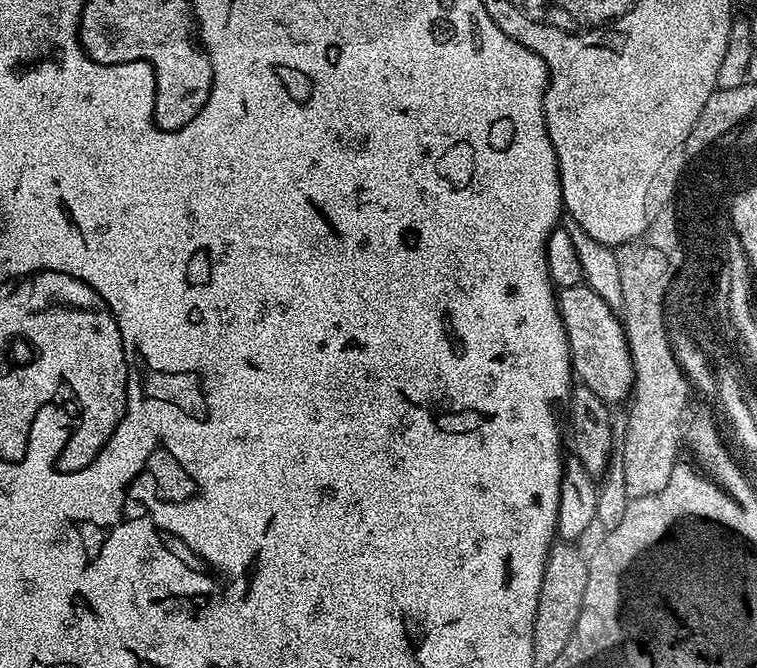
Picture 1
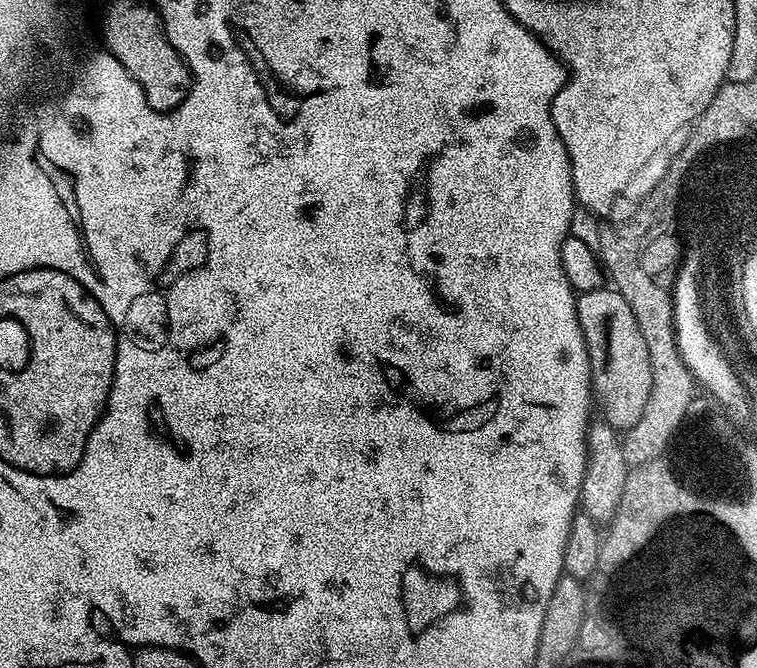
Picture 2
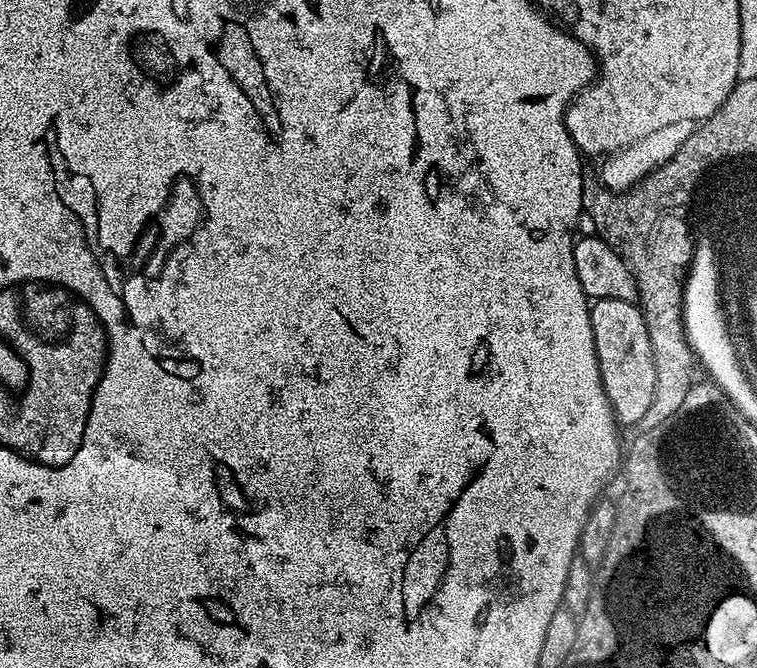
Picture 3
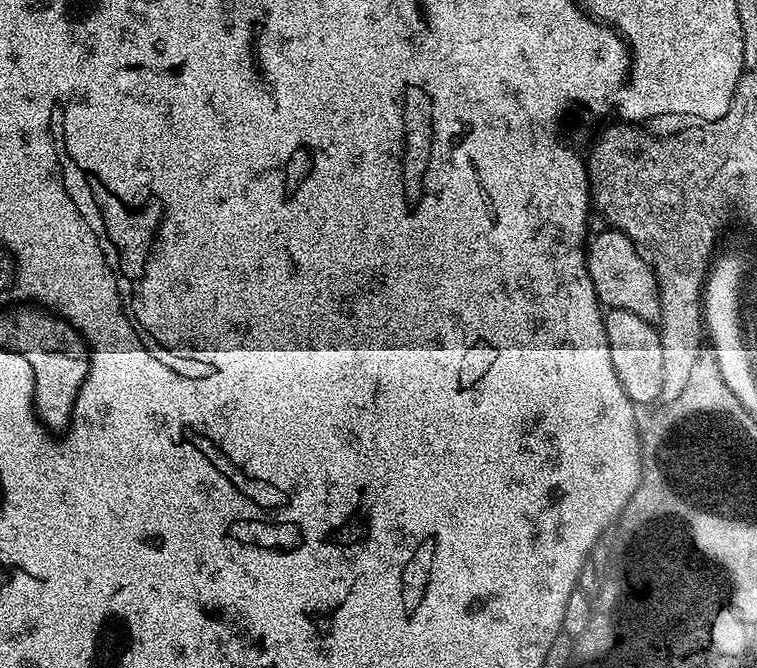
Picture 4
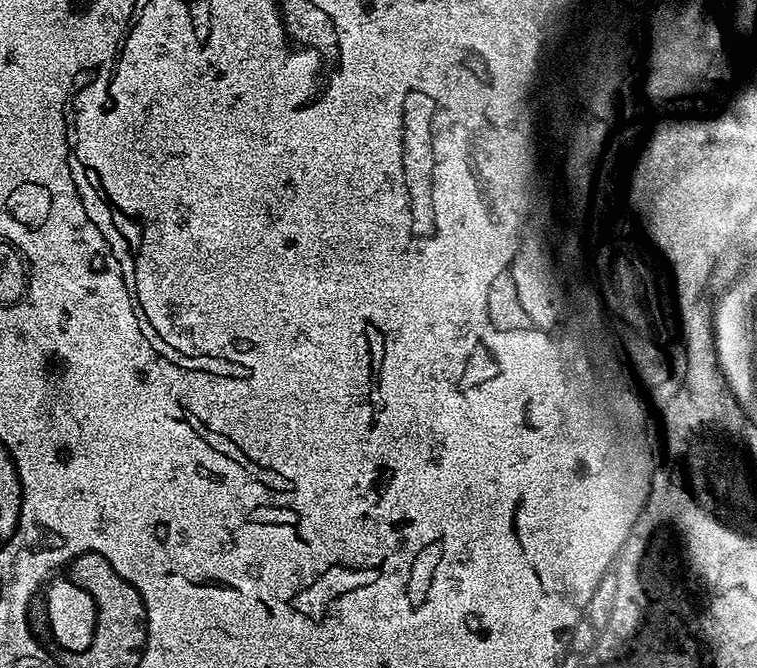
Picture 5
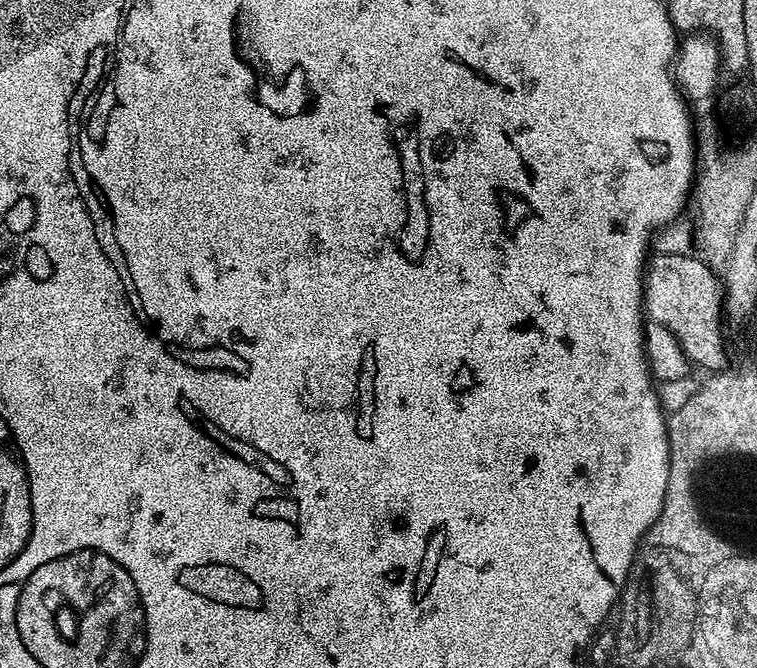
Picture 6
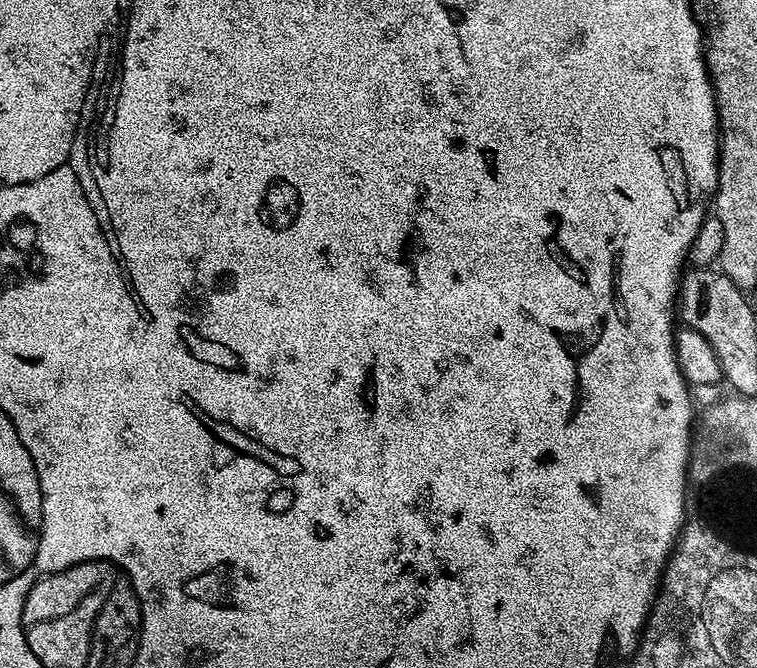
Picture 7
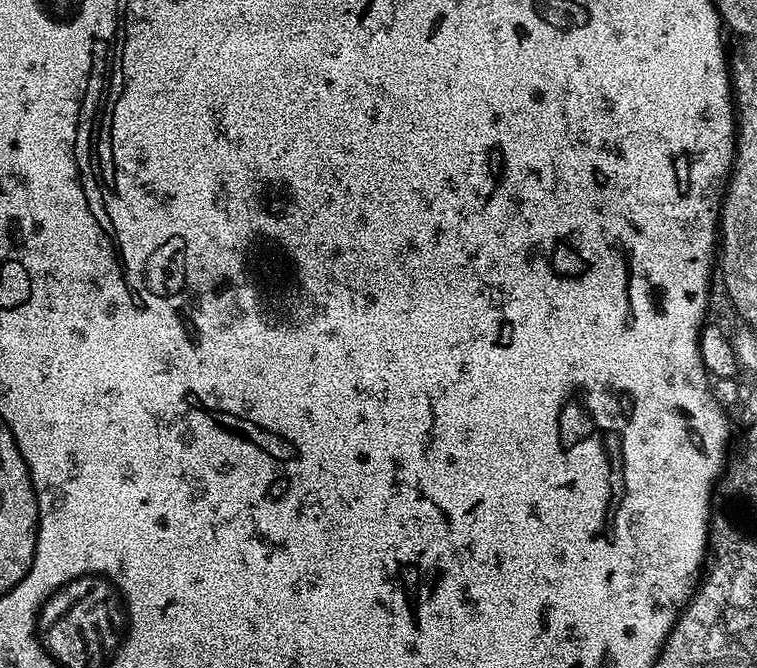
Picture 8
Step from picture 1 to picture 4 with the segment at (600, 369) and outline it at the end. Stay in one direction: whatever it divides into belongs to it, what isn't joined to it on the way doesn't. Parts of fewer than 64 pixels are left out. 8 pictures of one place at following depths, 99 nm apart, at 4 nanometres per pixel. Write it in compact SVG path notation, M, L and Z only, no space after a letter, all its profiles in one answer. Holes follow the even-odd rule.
M609 308L603 318L610 362L614 362L614 374L618 374L622 390L626 390L633 405L657 403L662 390L662 342L657 325L648 324L638 315L622 309Z

